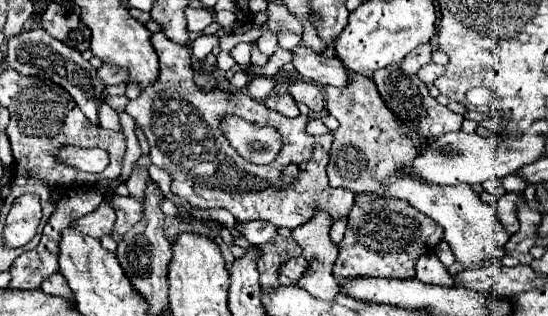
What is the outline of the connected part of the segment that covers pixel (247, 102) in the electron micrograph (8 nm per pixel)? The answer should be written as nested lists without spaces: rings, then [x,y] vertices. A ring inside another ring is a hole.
[[[161,31],[153,33],[151,45],[159,55],[159,77],[139,95],[139,99],[129,101],[125,113],[129,113],[147,135],[153,163],[171,175],[171,193],[187,199],[199,209],[227,209],[237,221],[263,219],[275,227],[289,229],[307,223],[315,209],[325,209],[333,219],[349,215],[355,195],[349,189],[331,189],[325,173],[333,141],[331,135],[309,135],[305,131],[309,121],[307,115],[289,119],[259,105],[245,91],[233,93],[217,89],[213,93],[203,93],[193,83],[191,51],[187,47],[173,45]],[[223,115],[237,115],[255,125],[277,129],[283,141],[279,155],[267,165],[245,161],[229,145],[219,127]],[[291,163],[297,163],[301,173],[293,185],[283,187],[281,177]]]

